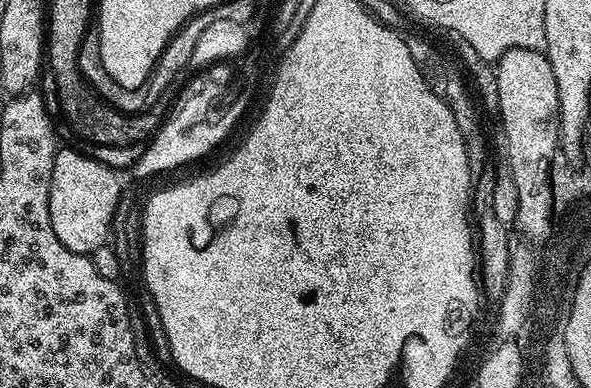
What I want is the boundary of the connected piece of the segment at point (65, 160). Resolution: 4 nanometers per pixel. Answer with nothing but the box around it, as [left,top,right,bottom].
[50,150,120,256]

